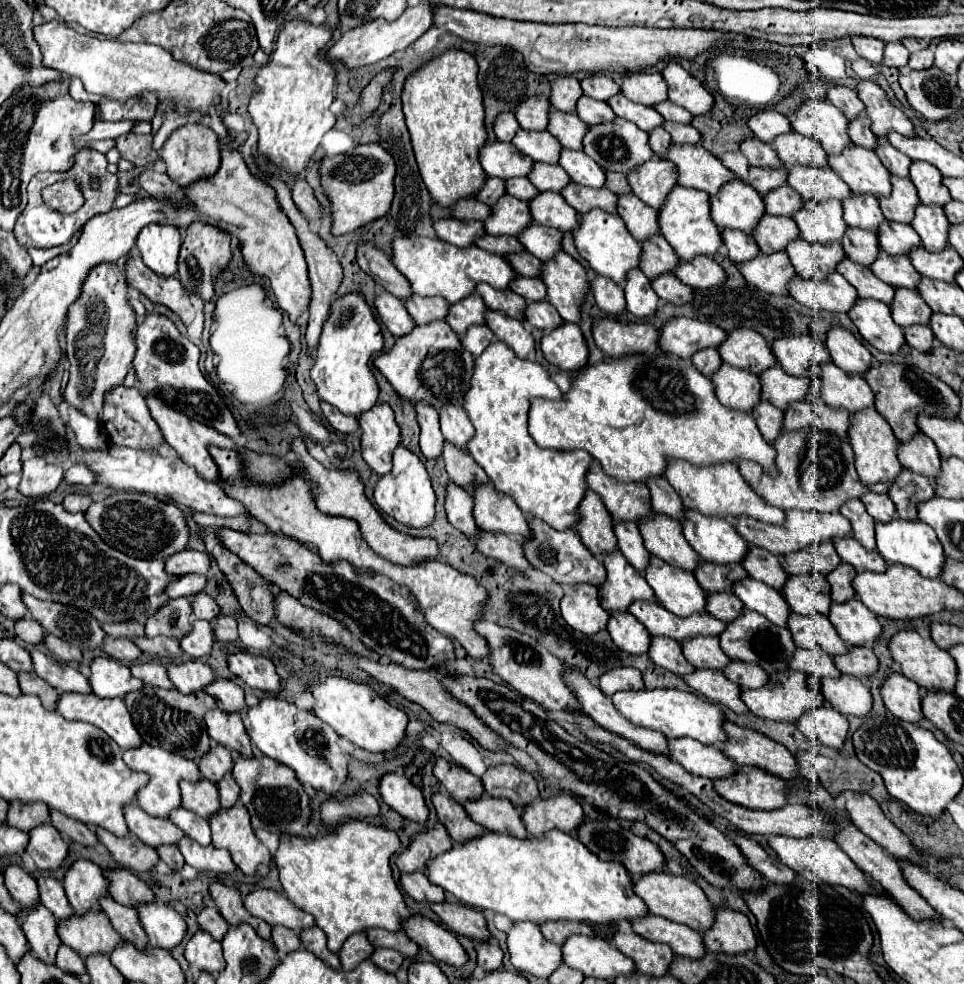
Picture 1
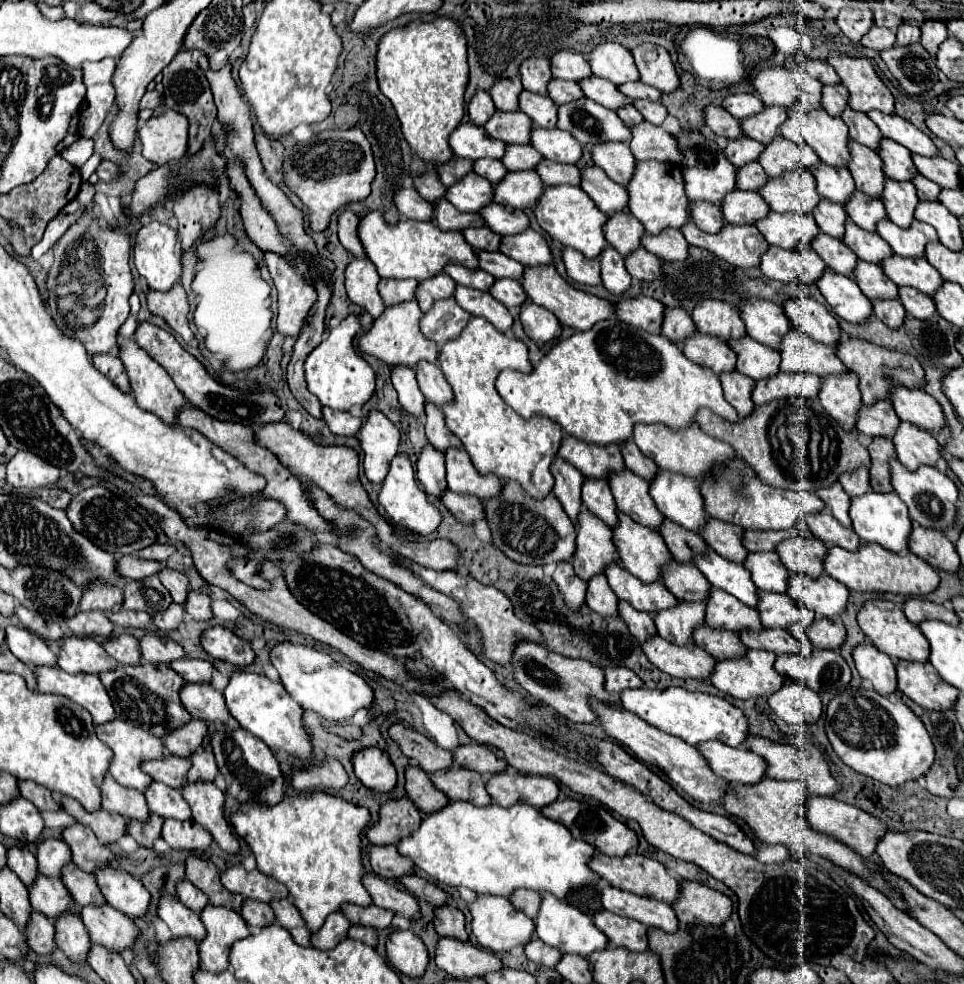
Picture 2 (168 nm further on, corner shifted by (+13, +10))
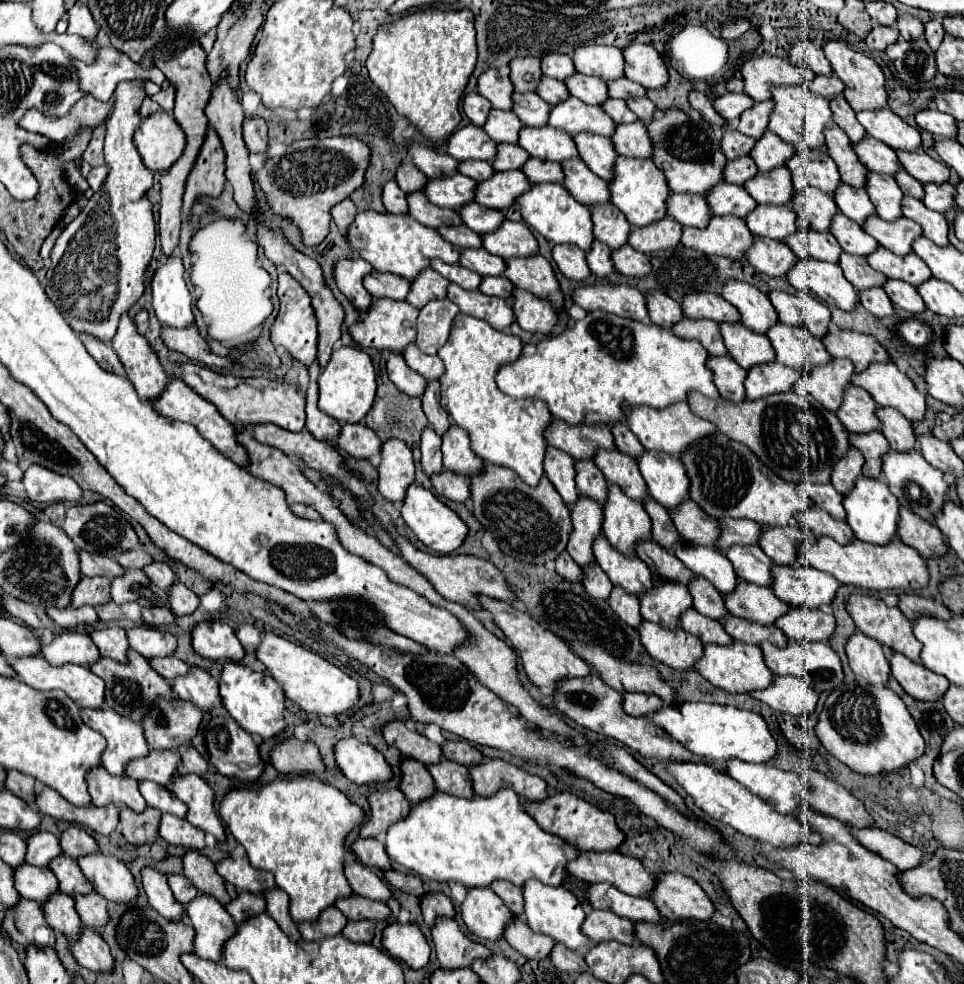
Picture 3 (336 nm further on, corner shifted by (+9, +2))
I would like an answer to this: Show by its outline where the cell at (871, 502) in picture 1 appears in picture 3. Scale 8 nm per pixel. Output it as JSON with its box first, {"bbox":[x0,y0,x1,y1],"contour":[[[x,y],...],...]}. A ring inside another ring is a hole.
{"bbox":[832,449,864,495],"contour":[[[850,449],[836,465],[834,465],[834,473],[832,473],[832,485],[838,493],[846,495],[852,487],[854,481],[862,475],[862,465],[864,465],[864,457],[858,449]]]}

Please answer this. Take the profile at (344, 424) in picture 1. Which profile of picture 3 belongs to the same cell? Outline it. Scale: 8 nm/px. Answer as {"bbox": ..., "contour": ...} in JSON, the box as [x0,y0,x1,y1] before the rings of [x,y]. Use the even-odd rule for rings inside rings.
{"bbox":[338,423,382,459],"contour":[[[344,423],[342,433],[338,435],[338,447],[342,447],[352,457],[360,457],[360,459],[378,455],[380,445],[382,441],[364,423]]]}

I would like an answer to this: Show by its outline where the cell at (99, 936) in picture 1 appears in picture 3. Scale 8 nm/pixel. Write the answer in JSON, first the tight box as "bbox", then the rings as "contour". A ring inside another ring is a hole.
{"bbox":[14,865,58,905],"contour":[[[20,865],[14,869],[14,883],[20,893],[20,897],[38,901],[40,905],[46,901],[46,897],[52,897],[58,893],[58,881],[50,869],[34,867],[34,865]]]}

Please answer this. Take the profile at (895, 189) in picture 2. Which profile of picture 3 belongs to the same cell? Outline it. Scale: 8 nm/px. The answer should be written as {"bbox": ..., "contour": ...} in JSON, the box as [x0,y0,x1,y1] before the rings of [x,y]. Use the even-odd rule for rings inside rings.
{"bbox":[866,173,902,221],"contour":[[[868,173],[866,181],[866,193],[870,195],[870,201],[876,207],[876,213],[884,221],[896,221],[902,215],[902,191],[898,189],[898,183],[894,177]]]}

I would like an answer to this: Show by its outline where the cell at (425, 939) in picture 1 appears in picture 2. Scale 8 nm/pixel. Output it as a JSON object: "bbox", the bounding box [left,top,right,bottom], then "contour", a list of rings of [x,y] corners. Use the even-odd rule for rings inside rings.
{"bbox":[362,873,420,919],"contour":[[[364,873],[362,883],[366,885],[366,891],[370,893],[374,905],[390,909],[394,913],[400,913],[406,919],[418,919],[420,917],[420,909],[418,909],[416,899],[408,891],[394,887],[392,881],[380,879],[374,873]]]}

